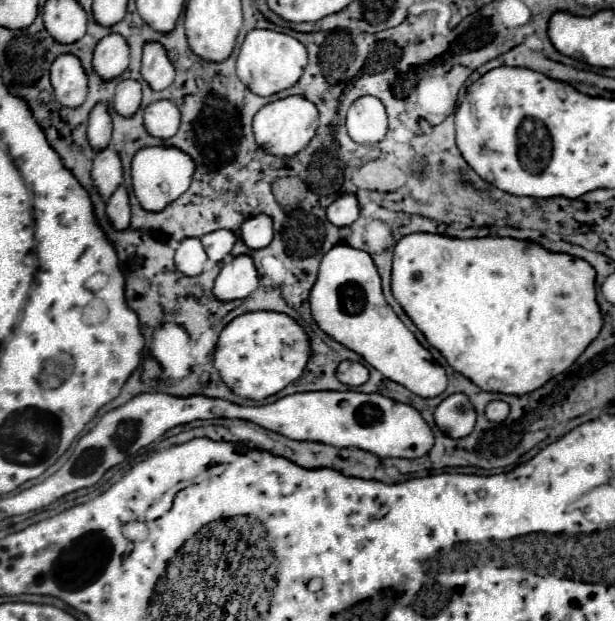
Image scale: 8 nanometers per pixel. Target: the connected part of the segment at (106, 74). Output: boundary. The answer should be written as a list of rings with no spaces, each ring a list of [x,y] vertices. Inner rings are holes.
[[[109,33],[97,43],[93,67],[99,77],[115,79],[127,69],[127,65],[129,65],[129,45],[123,35]]]

